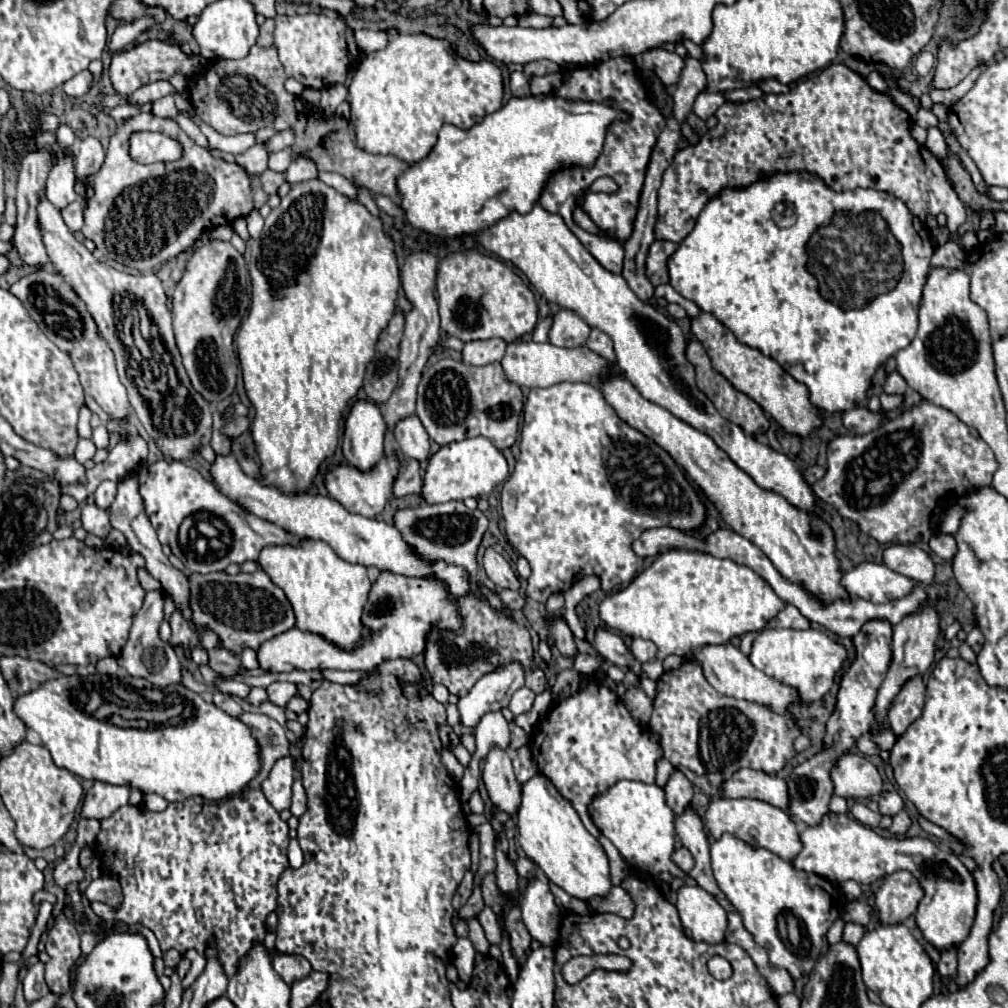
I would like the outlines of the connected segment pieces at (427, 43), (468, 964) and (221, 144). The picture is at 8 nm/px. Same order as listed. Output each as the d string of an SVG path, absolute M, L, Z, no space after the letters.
M396 34L384 50L366 54L358 64L348 86L352 124L356 128L356 144L370 154L392 154L408 164L416 164L434 148L436 134L442 124L450 122L460 128L470 128L482 116L496 112L502 106L502 72L490 60L470 62L456 56L454 48L440 38L426 34Z
M458 938L456 944L452 946L452 964L456 966L460 980L466 984L470 982L474 970L474 954L476 950L468 938Z
M194 116L194 122L200 126L200 130L206 134L208 142L212 148L230 152L230 154L242 154L246 152L250 146L256 144L256 136L254 134L236 134L236 136L222 136L216 130L212 130L208 124L204 124L198 116Z

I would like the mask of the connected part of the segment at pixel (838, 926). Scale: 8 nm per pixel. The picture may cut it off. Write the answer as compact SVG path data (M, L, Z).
M838 918L838 920L830 926L830 930L828 930L828 934L826 934L828 944L840 942L840 938L842 938L842 928L844 928L844 920L842 920L842 918Z

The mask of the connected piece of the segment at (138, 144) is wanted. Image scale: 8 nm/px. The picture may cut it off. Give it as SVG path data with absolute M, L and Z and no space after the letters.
M134 132L130 136L130 154L142 164L172 162L182 156L182 146L160 132Z

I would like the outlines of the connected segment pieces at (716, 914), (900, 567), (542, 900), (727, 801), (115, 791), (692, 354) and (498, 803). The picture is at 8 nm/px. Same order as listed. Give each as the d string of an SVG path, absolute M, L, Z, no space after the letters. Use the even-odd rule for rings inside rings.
M682 886L678 890L676 908L680 912L682 930L690 940L706 944L724 942L728 926L726 912L704 888Z
M914 544L888 546L882 554L882 562L888 568L892 568L924 586L934 580L934 562L922 548L918 548Z
M542 870L536 872L534 882L524 888L522 896L522 920L530 936L542 946L554 946L558 940L560 910L554 904L554 896L548 888L548 878L542 874Z
M716 798L710 802L706 816L704 816L704 826L710 832L712 838L720 838L724 832L730 832L734 836L738 836L740 840L752 844L752 846L760 846L766 850L772 850L774 854L778 854L782 860L794 860L798 856L798 852L802 850L802 842L800 842L800 834L796 830L796 824L790 820L790 816L768 804L762 800L750 800L750 798L740 798L740 800L732 800L732 798Z
M96 782L84 796L80 818L96 818L96 820L110 818L120 806L128 804L128 796L130 796L128 786Z
M692 340L692 342L686 346L686 356L688 356L690 364L696 368L696 384L698 384L698 388L714 402L716 410L718 410L726 420L738 424L738 426L740 426L746 434L750 434L750 436L756 436L756 434L762 434L762 432L768 430L768 418L764 416L762 408L760 408L752 398L748 398L746 394L742 394L740 390L736 390L722 374L718 374L718 372L712 368L708 354L706 354L704 346L702 346L698 340Z
M492 746L484 760L482 778L484 778L486 790L488 790L494 806L498 810L514 816L516 808L520 804L520 784L514 778L510 754L498 746Z

